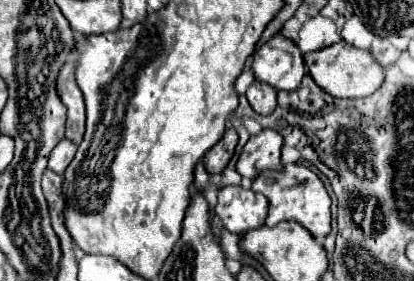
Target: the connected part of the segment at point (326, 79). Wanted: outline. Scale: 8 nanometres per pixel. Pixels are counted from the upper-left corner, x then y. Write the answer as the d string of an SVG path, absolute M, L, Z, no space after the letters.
M338 41L324 49L304 53L304 63L316 85L320 85L320 89L324 89L326 93L332 93L332 97L340 97L340 99L368 97L384 81L384 69L374 61L370 51L352 47L346 41Z

